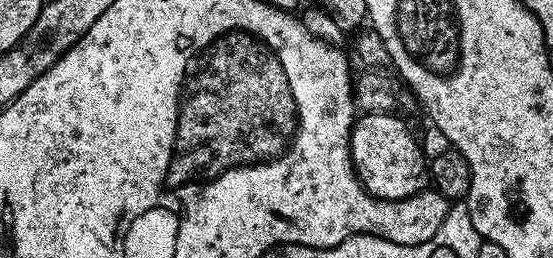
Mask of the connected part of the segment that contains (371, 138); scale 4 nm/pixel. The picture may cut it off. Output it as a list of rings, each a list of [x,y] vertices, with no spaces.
[[[361,113],[352,125],[352,167],[361,186],[376,198],[385,198],[391,202],[403,202],[404,199],[419,194],[426,186],[426,154],[420,151],[414,135],[408,126],[395,113]]]

